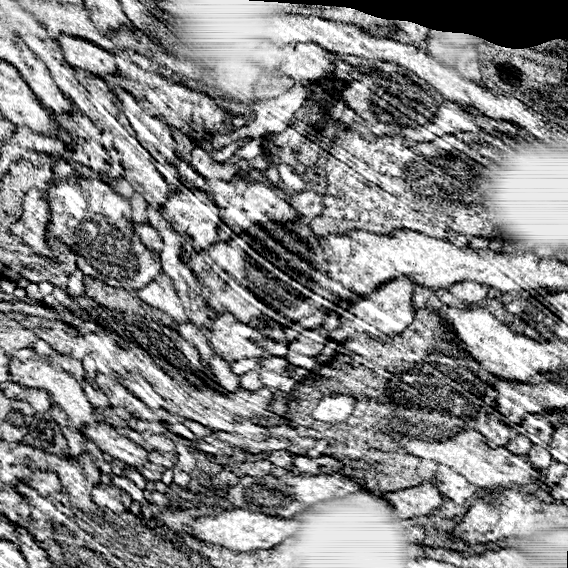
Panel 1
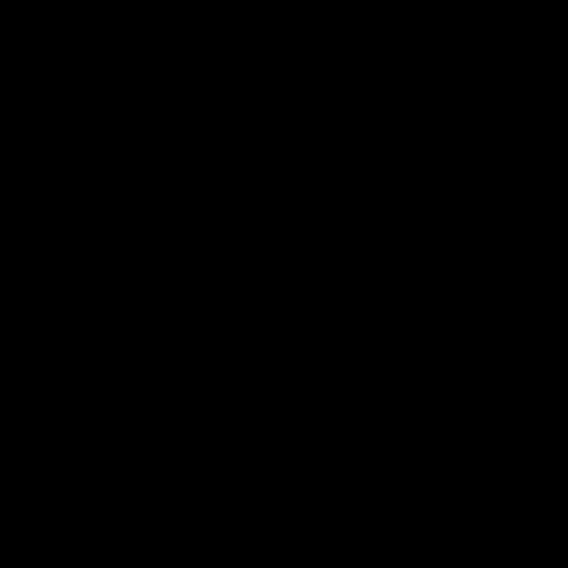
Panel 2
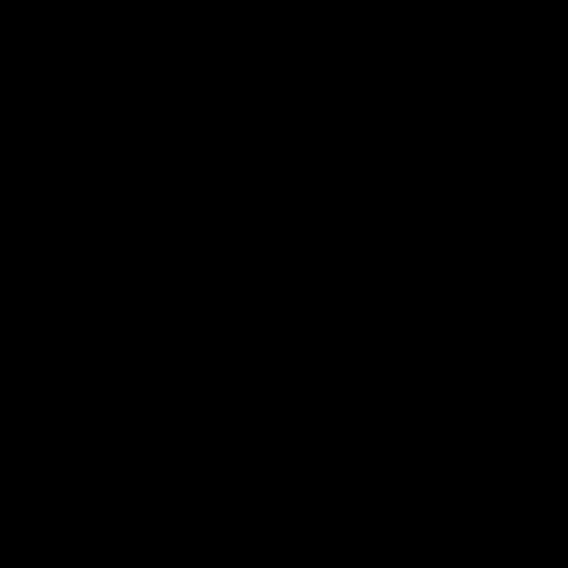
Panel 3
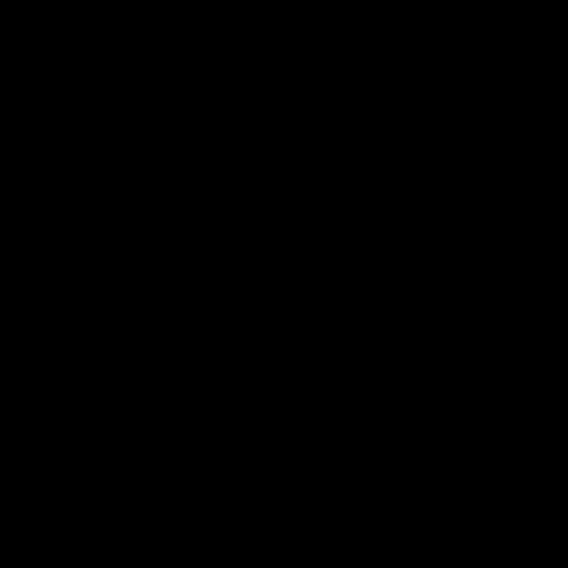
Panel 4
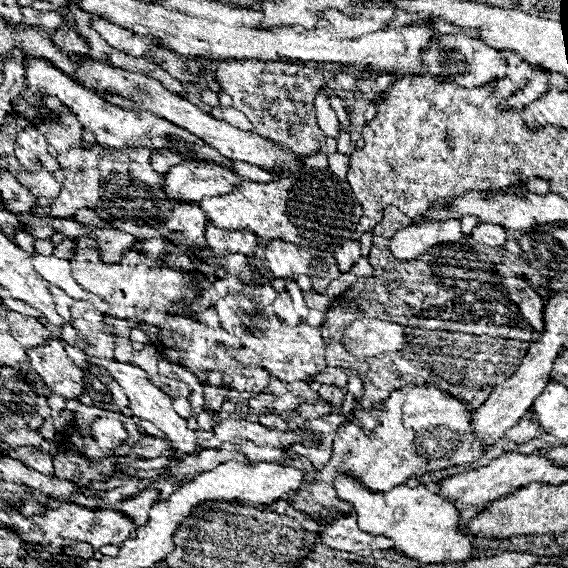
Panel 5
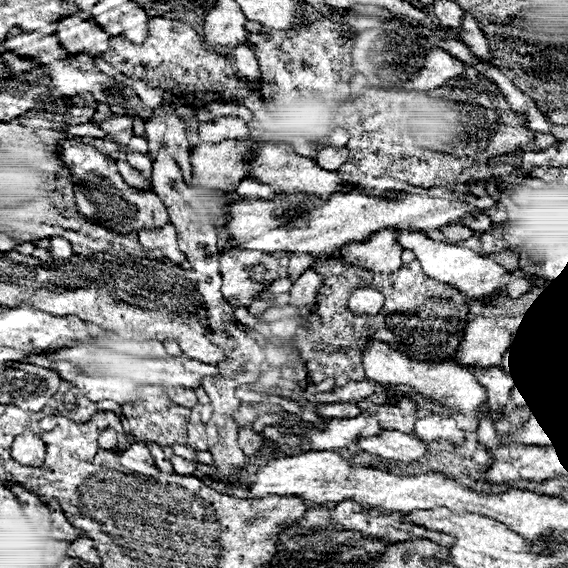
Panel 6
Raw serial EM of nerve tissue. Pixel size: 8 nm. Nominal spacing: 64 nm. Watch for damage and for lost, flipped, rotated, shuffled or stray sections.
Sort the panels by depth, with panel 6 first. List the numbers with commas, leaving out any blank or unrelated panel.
6, 1, 5

